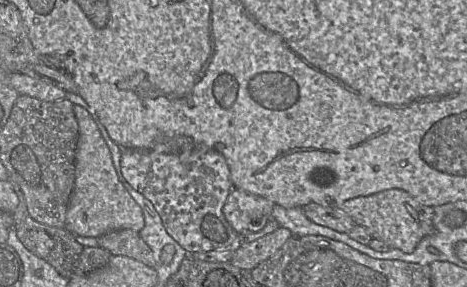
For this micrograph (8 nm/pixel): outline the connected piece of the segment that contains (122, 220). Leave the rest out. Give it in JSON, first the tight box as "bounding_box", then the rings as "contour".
{"bounding_box":[64,104,145,238],"contour":[[[73,104],[73,111],[78,124],[75,183],[67,207],[64,228],[75,236],[97,238],[121,229],[139,233],[145,225],[143,211],[119,181],[110,150],[96,123],[83,107]]]}

